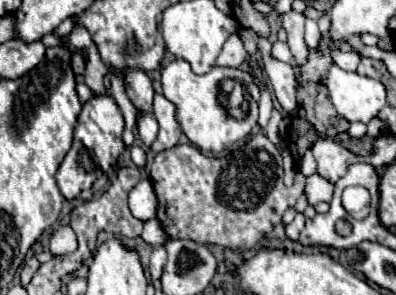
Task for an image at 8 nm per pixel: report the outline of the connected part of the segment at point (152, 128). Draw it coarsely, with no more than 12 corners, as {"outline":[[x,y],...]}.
{"outline":[[137,111],[137,131],[149,147],[157,137],[157,121],[149,111]]}

